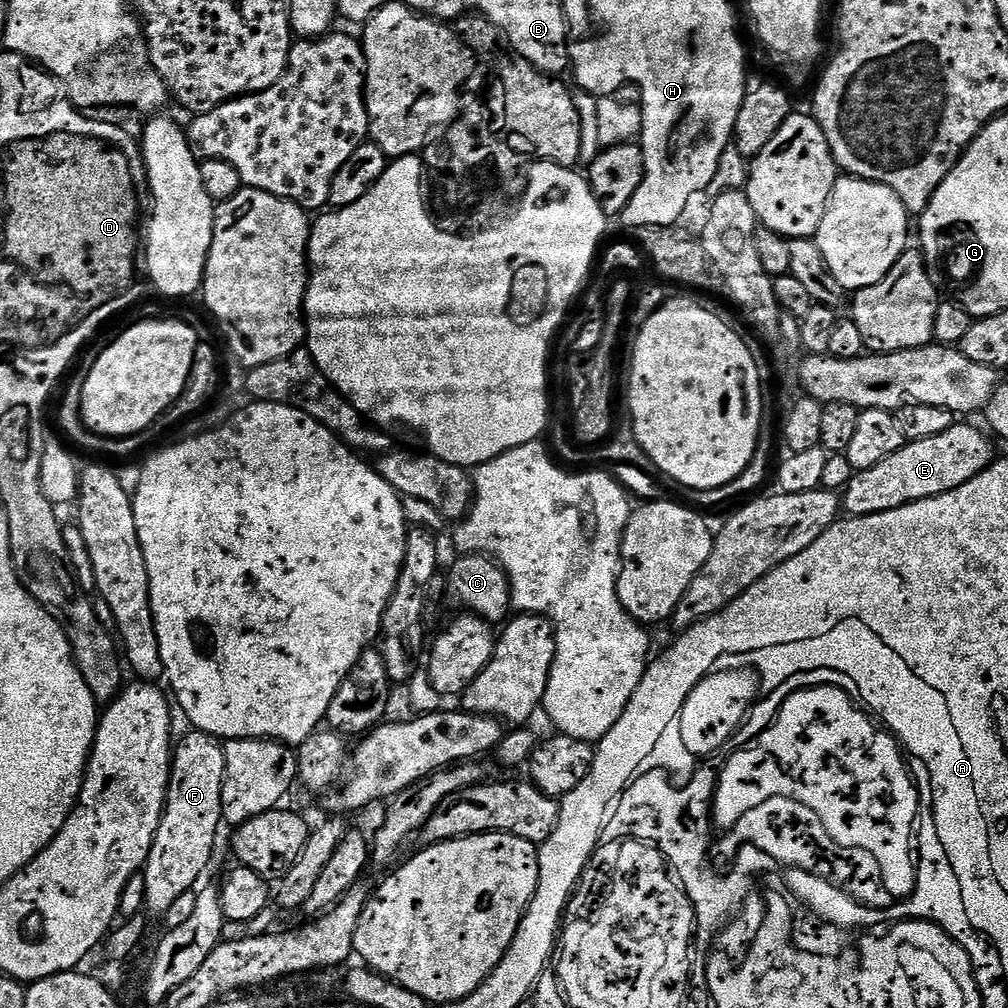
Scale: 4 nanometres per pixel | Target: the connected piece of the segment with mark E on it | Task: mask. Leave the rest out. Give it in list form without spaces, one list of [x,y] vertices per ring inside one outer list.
[[[954,422],[950,430],[944,430],[934,438],[905,442],[902,450],[890,454],[886,462],[878,462],[878,466],[853,475],[842,492],[843,511],[849,517],[882,514],[886,510],[898,510],[903,504],[941,496],[970,482],[994,462],[989,433],[984,432],[979,432],[972,424]]]

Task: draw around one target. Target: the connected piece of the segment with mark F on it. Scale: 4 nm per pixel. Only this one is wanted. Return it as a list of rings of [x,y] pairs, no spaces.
[[[188,730],[184,737],[175,741],[172,750],[172,771],[168,773],[168,797],[164,799],[164,813],[156,831],[154,842],[150,846],[148,860],[142,869],[145,886],[144,907],[156,918],[163,917],[170,906],[181,894],[193,891],[201,883],[200,875],[208,868],[212,860],[212,851],[216,848],[216,835],[222,825],[222,786],[224,785],[224,771],[226,758],[224,744],[205,732]]]

